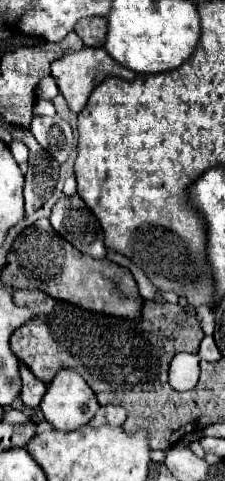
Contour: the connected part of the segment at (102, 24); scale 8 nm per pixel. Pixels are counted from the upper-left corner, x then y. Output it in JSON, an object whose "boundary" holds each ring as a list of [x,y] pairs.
{"boundary":[[[93,16],[79,20],[75,32],[81,36],[85,46],[101,46],[105,42],[105,28],[107,28],[107,18]]]}

